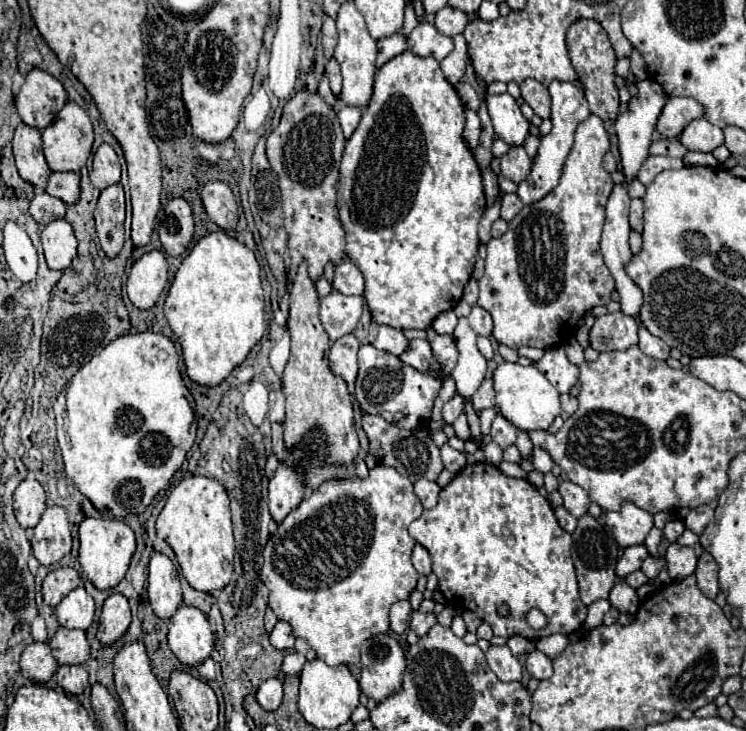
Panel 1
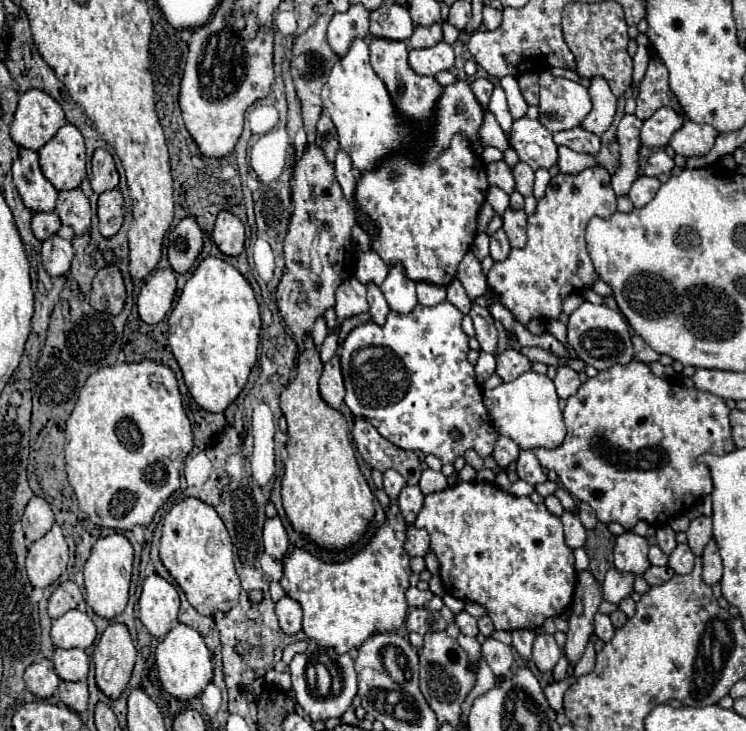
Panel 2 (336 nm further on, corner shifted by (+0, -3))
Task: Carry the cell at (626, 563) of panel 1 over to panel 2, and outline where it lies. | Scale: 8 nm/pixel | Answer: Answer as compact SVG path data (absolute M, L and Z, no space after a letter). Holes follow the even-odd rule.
M610 569L606 573L606 579L602 583L602 597L614 605L618 605L622 599L626 599L632 593L634 575L624 573L618 569Z

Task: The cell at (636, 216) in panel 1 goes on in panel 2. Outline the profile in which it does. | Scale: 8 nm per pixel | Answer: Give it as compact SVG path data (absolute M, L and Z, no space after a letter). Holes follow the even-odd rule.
M640 175L634 183L632 183L632 189L628 193L630 201L634 203L634 207L644 207L658 191L660 187L660 181L658 177L648 177L648 175Z

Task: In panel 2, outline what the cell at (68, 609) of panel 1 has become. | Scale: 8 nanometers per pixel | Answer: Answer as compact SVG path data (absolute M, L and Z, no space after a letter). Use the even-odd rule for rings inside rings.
M72 609L66 615L52 621L50 637L54 647L88 649L96 639L96 627L86 613Z

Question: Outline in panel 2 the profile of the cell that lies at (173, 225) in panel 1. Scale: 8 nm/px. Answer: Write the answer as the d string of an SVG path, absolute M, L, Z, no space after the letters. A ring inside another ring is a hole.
M192 217L182 219L168 237L168 261L176 273L192 269L202 251L202 231Z

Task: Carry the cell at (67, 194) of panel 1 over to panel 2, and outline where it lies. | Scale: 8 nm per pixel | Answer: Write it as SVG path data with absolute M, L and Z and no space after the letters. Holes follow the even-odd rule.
M82 189L60 191L56 213L62 225L70 225L74 229L74 235L84 235L90 227L90 217L92 217L90 201L82 193Z

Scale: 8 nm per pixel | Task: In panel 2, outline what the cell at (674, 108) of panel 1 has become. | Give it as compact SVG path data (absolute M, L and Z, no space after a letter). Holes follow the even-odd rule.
M670 107L658 109L650 119L644 121L640 129L640 143L644 147L656 149L656 147L666 147L672 133L682 127L684 119Z

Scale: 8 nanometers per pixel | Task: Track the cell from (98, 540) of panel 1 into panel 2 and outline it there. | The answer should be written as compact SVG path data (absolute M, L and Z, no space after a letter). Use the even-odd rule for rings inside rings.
M114 533L108 537L100 537L94 547L92 555L84 567L86 579L86 603L98 617L114 619L120 615L128 603L128 587L132 575L132 545L122 533Z

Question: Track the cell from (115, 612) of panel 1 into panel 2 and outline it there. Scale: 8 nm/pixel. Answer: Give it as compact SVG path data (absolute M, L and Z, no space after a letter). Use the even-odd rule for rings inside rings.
M112 623L102 633L94 649L92 661L96 669L98 689L108 699L118 699L132 677L136 661L136 649L126 625Z

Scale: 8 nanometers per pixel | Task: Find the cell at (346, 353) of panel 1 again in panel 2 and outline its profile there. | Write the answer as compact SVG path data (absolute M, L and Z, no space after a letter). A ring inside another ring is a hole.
M334 355L322 371L320 377L320 397L334 409L340 409L344 401L344 383L342 383L342 373L340 373L340 357Z

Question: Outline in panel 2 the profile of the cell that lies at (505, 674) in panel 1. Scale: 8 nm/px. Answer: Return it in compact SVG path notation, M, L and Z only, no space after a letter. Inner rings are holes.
M488 637L482 643L482 657L486 659L486 663L490 665L490 669L494 671L496 679L502 679L510 673L512 667L512 649L500 641L496 641L494 637Z

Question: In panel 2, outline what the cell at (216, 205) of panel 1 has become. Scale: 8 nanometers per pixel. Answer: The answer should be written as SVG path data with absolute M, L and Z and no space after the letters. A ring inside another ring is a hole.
M222 211L218 213L216 225L214 225L214 233L212 233L212 241L216 243L216 247L230 257L238 257L244 249L244 225L240 223L238 217L234 217L230 211Z

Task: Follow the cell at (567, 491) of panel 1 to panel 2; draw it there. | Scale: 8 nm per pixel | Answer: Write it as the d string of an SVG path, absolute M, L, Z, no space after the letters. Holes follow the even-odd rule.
M564 511L564 515L560 517L562 523L564 523L564 539L566 539L566 545L570 549L580 549L584 547L584 541L586 541L586 529L584 525L580 523L578 515L576 513L570 513L570 511Z

